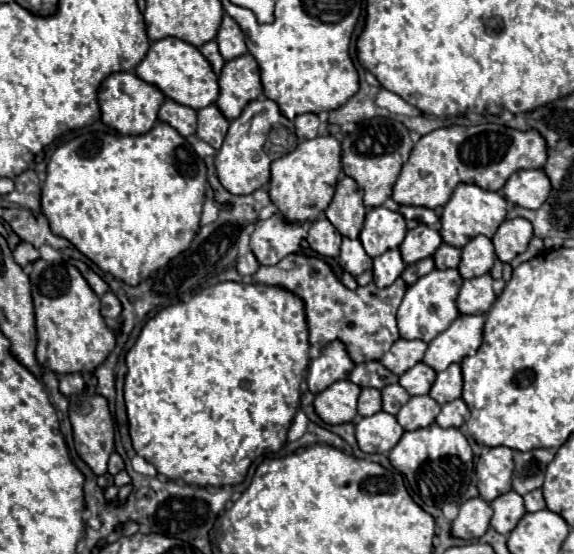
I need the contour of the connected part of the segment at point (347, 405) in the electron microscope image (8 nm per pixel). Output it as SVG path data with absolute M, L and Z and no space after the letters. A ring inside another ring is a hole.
M337 381L325 391L315 395L313 407L315 413L327 423L327 425L343 425L351 423L357 417L357 397L359 387L351 381Z

